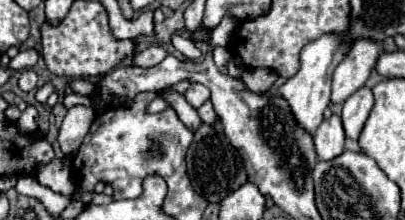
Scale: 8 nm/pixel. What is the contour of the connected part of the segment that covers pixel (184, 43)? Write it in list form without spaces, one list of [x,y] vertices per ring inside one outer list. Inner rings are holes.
[[[173,35],[171,43],[175,45],[175,49],[179,49],[179,51],[181,51],[187,59],[191,59],[191,61],[195,61],[195,59],[201,57],[201,51],[193,45],[191,39],[185,39],[185,37],[181,37],[181,35]]]

